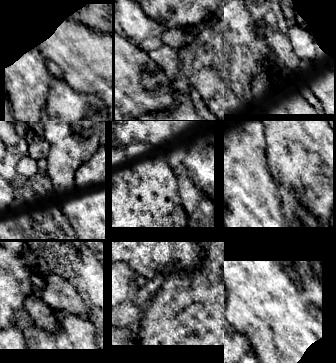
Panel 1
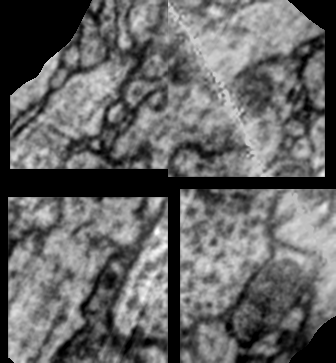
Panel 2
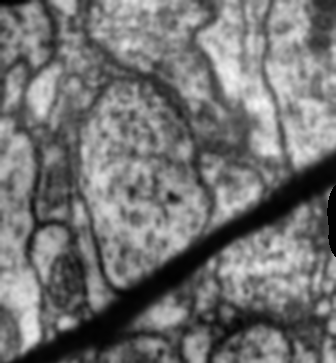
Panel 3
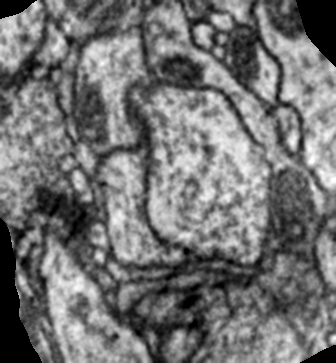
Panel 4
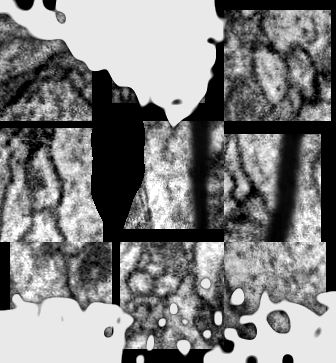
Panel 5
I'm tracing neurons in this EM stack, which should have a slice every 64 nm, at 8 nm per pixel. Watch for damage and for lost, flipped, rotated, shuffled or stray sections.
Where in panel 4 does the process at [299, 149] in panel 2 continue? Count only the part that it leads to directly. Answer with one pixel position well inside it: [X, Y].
[222, 22]

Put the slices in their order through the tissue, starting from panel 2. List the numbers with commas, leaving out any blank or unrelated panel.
2, 1, 3, 5, 4

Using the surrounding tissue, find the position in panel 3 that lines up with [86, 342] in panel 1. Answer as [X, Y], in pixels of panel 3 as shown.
[34, 49]

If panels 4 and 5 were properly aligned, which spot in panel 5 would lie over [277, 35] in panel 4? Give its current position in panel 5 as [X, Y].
[216, 254]

